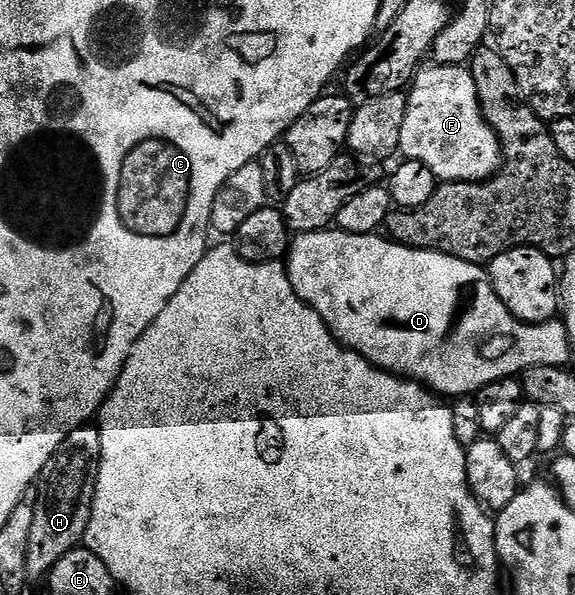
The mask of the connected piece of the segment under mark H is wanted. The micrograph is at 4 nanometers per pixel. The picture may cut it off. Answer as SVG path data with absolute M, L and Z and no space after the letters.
M88 424L74 430L40 472L37 483L39 494L34 495L33 528L29 531L28 579L46 579L57 560L61 560L61 556L65 556L83 542L89 528L100 460L101 436L94 425Z

